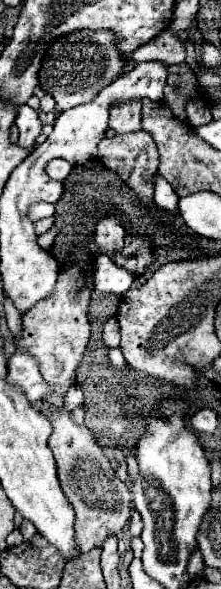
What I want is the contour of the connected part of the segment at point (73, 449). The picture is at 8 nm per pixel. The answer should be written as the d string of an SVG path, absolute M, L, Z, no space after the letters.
M62 415L52 419L52 429L48 445L56 457L62 489L76 511L78 545L82 553L102 547L110 535L118 535L128 525L132 517L132 493L114 475L110 461L84 425L76 425L70 421L70 415Z

